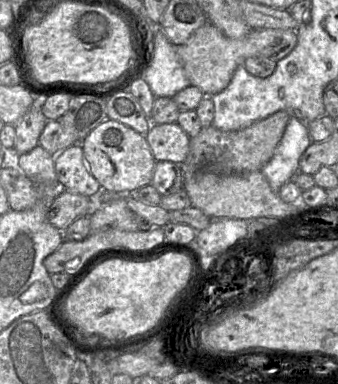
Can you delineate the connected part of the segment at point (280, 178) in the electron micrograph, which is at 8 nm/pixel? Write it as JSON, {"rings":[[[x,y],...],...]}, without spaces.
{"rings":[[[291,115],[272,158],[261,169],[274,192],[300,172],[300,158],[312,142],[308,124]]]}

